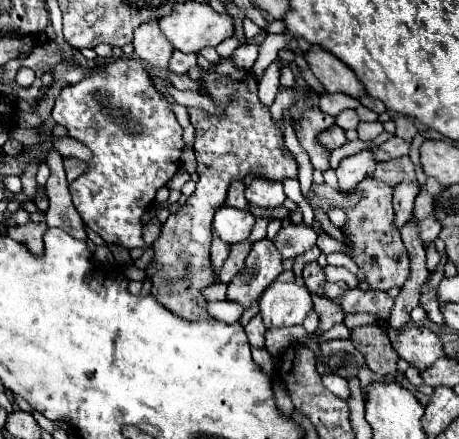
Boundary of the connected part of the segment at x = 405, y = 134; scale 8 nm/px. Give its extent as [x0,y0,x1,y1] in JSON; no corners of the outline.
[394,115,418,141]

